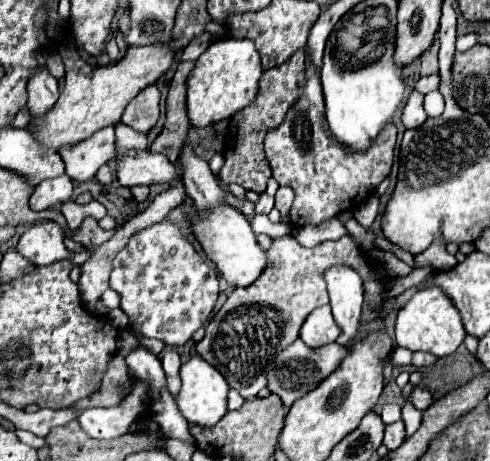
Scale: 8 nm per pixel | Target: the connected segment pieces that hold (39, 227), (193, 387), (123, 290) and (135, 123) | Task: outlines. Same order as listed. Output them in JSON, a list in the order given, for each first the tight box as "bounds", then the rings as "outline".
[{"bounds":[18,222,68,266],"outline":[[[56,222],[34,224],[20,236],[18,252],[38,266],[48,266],[68,258],[68,250],[62,240],[64,234]]]},{"bounds":[176,356,230,426],"outline":[[[194,356],[186,364],[182,364],[180,378],[182,378],[182,388],[176,396],[176,404],[178,404],[180,414],[188,420],[188,424],[214,426],[228,412],[226,394],[228,394],[230,386],[224,380],[224,376],[218,370],[214,370],[214,366],[210,366],[202,356]]]},{"bounds":[110,220,220,346],"outline":[[[160,220],[140,232],[136,232],[128,244],[116,254],[110,272],[110,288],[120,294],[120,308],[128,316],[128,330],[138,338],[158,338],[166,346],[184,346],[192,334],[204,326],[208,320],[214,302],[220,294],[218,274],[210,260],[204,254],[196,252],[180,226],[170,220]]]},{"bounds":[122,86,160,132],"outline":[[[148,86],[146,90],[142,90],[136,98],[130,100],[130,104],[126,106],[124,114],[122,114],[122,124],[138,130],[138,132],[148,132],[158,116],[160,116],[160,92],[156,86]]]}]

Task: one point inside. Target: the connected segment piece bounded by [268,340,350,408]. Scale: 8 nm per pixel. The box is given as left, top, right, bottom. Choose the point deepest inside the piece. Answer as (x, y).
(299, 369)

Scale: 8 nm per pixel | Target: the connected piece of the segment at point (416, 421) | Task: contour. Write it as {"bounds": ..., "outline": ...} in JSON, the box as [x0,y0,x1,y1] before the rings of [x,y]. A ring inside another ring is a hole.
{"bounds":[402,402,422,439],"outline":[[[407,402],[402,408],[402,419],[406,427],[406,439],[411,437],[420,427],[422,422],[422,412],[415,409],[411,402]]]}

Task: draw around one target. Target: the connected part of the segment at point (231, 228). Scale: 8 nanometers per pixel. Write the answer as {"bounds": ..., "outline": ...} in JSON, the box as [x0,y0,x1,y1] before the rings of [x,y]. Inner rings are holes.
{"bounds":[194,206,266,286],"outline":[[[220,206],[210,212],[208,218],[198,216],[194,220],[194,234],[206,250],[208,258],[216,264],[218,272],[230,286],[250,286],[254,280],[260,278],[262,270],[266,268],[266,252],[256,242],[256,234],[252,232],[250,222],[240,210],[232,206]]]}

